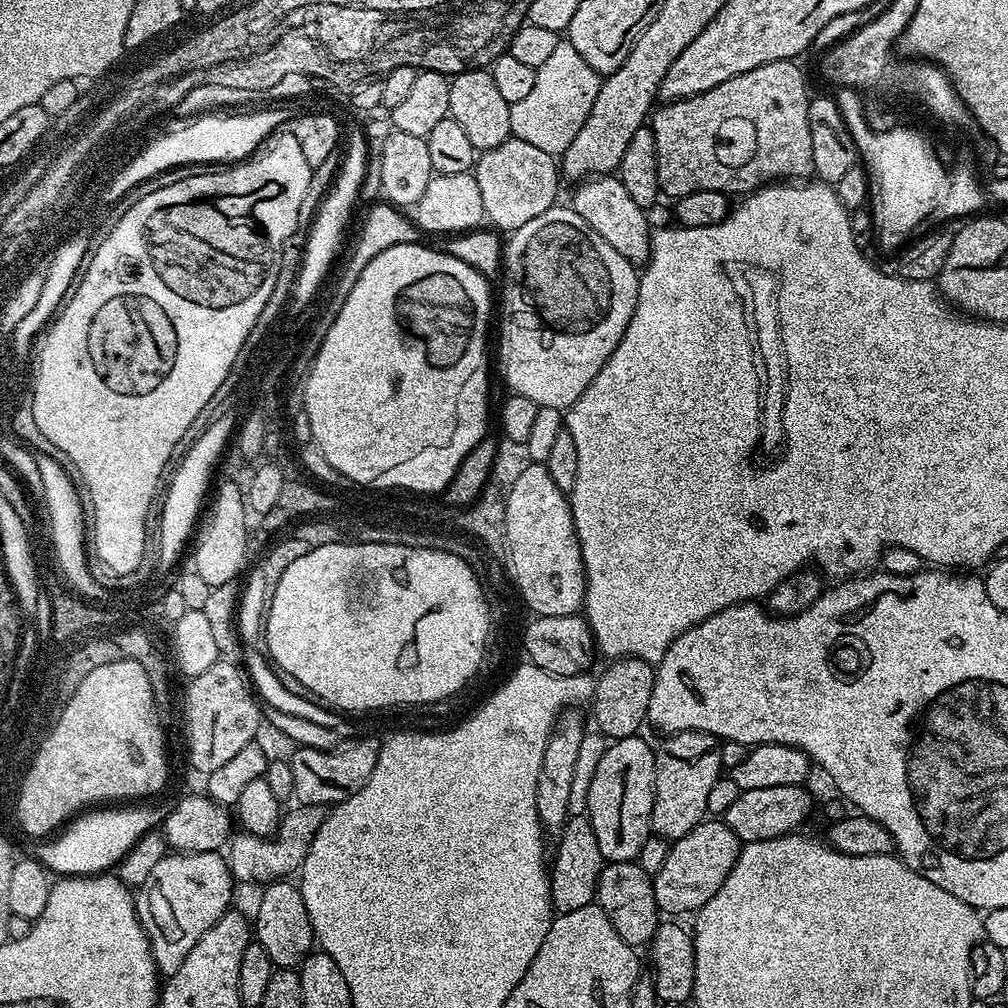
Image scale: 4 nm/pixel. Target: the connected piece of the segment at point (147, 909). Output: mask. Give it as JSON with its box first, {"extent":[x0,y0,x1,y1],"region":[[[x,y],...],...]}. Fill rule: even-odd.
{"extent":[135,852,234,977],"region":[[[178,852],[164,856],[150,870],[150,878],[135,893],[136,913],[148,936],[152,957],[161,977],[173,976],[198,938],[233,907],[234,877],[220,852]]]}

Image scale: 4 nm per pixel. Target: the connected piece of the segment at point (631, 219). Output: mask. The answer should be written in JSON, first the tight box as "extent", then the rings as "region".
{"extent":[570,174,653,266],"region":[[[597,174],[591,178],[585,178],[575,185],[576,193],[570,200],[570,206],[586,222],[590,230],[597,232],[622,258],[626,258],[630,263],[643,266],[648,262],[650,246],[652,245],[653,229],[647,222],[645,209],[630,198],[630,193],[626,191],[626,186],[615,175]]]}

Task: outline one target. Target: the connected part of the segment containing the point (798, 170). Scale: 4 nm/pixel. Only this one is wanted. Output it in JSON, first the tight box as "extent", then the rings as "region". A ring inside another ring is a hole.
{"extent":[650,60,814,198],"region":[[[796,60],[770,62],[754,70],[746,70],[746,74],[732,76],[714,86],[714,90],[687,96],[685,100],[661,103],[650,116],[661,193],[671,198],[694,194],[698,190],[747,194],[781,178],[811,177],[814,172],[814,146],[810,142],[808,117],[810,95],[804,72],[798,65]]]}

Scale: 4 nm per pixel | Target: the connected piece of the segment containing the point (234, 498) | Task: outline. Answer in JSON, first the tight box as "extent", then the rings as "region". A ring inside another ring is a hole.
{"extent":[194,478,250,588],"region":[[[224,478],[217,486],[216,493],[214,492],[215,488],[210,496],[212,505],[209,506],[208,513],[206,513],[206,508],[194,532],[194,543],[196,542],[194,570],[198,574],[202,574],[202,579],[211,588],[222,586],[222,582],[236,580],[239,572],[245,571],[248,558],[248,527],[250,525],[249,513],[246,511],[246,496],[242,488],[234,486],[234,482]]]}

